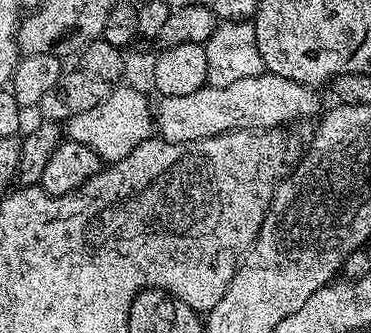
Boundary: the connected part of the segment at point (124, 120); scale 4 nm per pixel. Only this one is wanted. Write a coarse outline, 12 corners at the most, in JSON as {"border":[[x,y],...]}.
{"border":[[117,85],[68,119],[71,141],[111,164],[154,134],[154,106]]}

